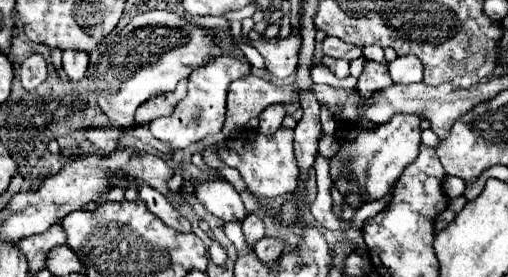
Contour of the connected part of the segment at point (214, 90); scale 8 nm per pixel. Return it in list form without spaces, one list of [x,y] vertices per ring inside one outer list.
[[[217,56],[215,62],[209,62],[201,68],[197,68],[189,78],[189,92],[187,96],[177,104],[175,112],[167,118],[153,120],[149,124],[149,130],[155,138],[165,142],[169,148],[187,148],[195,142],[205,140],[207,136],[213,136],[221,132],[225,122],[225,96],[229,92],[229,84],[233,80],[245,78],[251,74],[251,64],[247,60],[237,60],[231,56]]]

